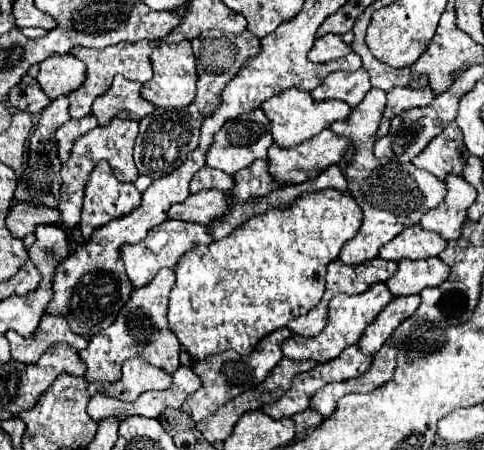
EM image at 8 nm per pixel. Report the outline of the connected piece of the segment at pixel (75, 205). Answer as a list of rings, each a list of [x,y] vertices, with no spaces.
[[[113,118],[109,122],[109,126],[97,126],[95,130],[77,138],[69,160],[61,166],[63,184],[61,184],[61,202],[57,206],[61,212],[61,228],[65,228],[65,230],[77,228],[79,216],[81,216],[81,206],[83,206],[83,190],[85,190],[87,178],[89,178],[91,170],[97,166],[97,162],[107,160],[113,166],[115,176],[121,182],[135,182],[137,180],[139,174],[137,174],[137,168],[133,162],[133,142],[135,142],[137,134],[139,134],[139,122]]]

